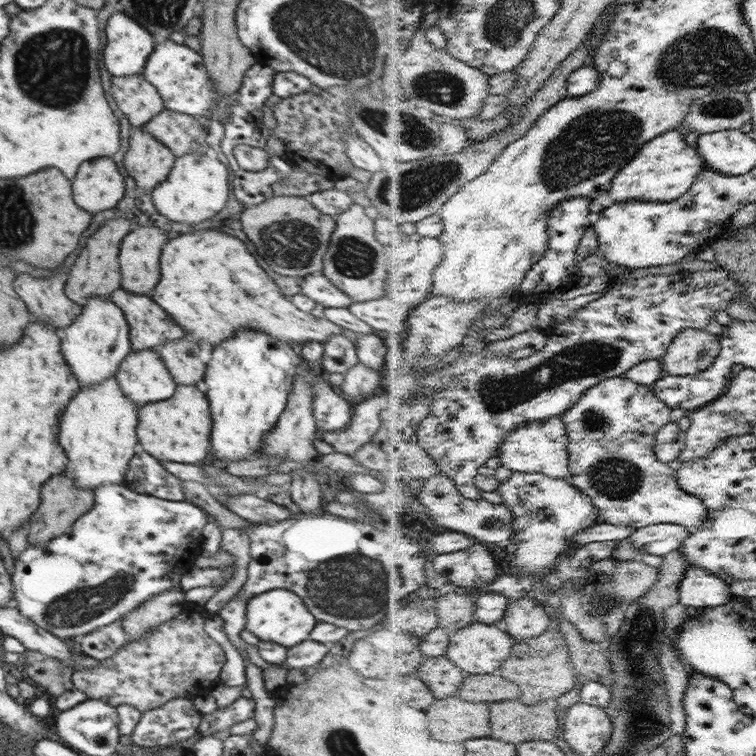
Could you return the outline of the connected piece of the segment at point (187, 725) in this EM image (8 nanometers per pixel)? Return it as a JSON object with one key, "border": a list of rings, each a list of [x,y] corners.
{"border":[[[173,698],[158,708],[141,713],[141,720],[131,733],[130,738],[134,741],[133,744],[147,748],[180,744],[199,733],[202,718],[203,713],[196,709],[192,698]]]}

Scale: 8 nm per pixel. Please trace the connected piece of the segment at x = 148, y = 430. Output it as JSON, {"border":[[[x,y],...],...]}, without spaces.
{"border":[[[180,385],[168,400],[150,402],[138,409],[136,436],[142,448],[161,461],[184,464],[200,464],[211,447],[212,414],[210,402],[197,386]]]}

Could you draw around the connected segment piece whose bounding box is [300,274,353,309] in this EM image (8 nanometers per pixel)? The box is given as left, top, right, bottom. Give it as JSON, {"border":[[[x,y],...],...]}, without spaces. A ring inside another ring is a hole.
{"border":[[[312,274],[304,278],[300,292],[317,304],[324,307],[346,308],[353,304],[350,296],[340,291],[332,282],[329,282],[322,274]]]}

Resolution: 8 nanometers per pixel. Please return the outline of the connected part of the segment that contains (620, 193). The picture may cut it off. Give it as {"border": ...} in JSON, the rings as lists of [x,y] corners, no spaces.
{"border":[[[683,129],[671,130],[644,146],[638,160],[632,162],[632,166],[628,166],[628,170],[624,170],[620,178],[615,178],[610,196],[614,202],[628,198],[672,202],[690,192],[692,186],[698,182],[700,174],[706,169],[705,158],[702,156],[699,147],[694,148],[688,144]]]}

